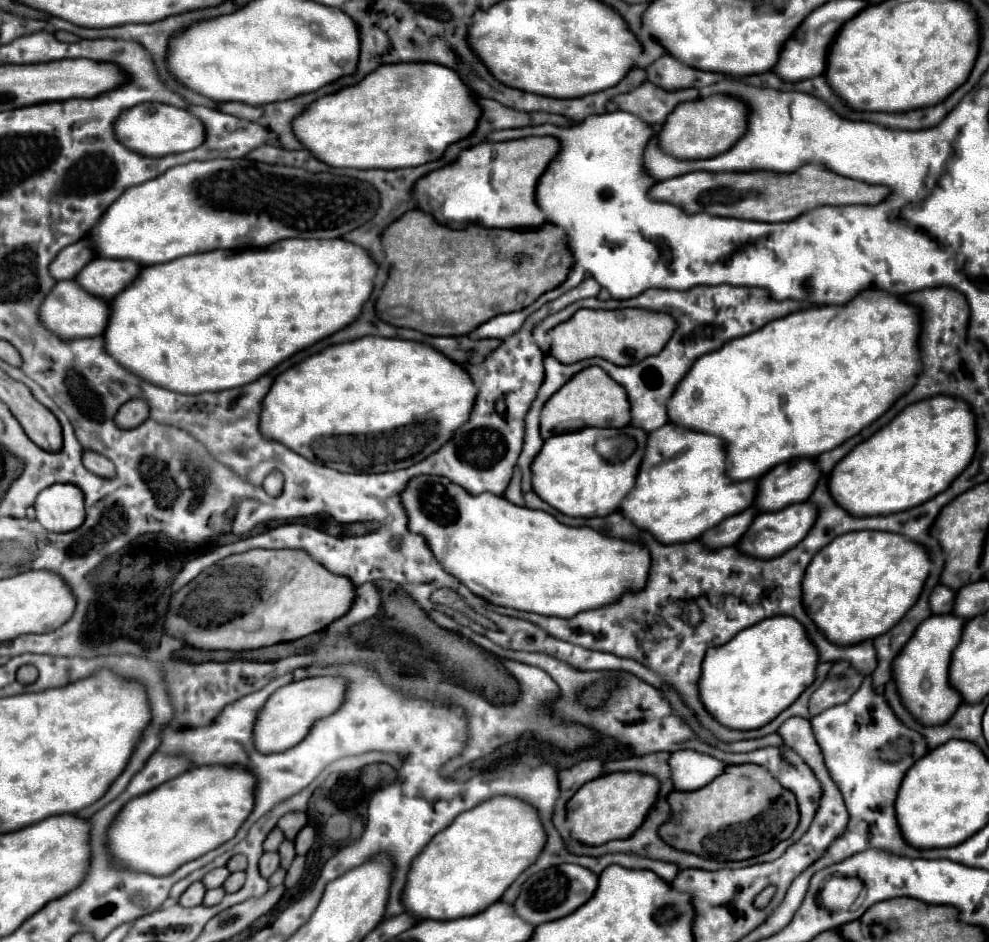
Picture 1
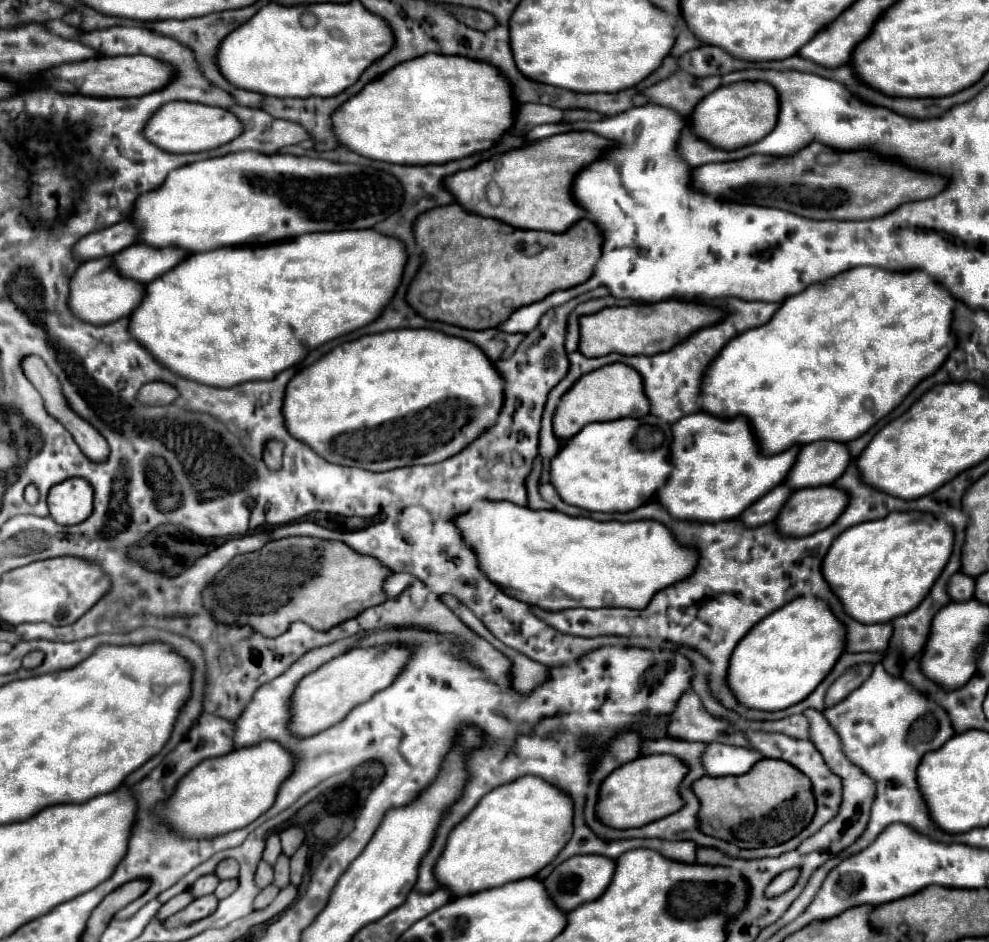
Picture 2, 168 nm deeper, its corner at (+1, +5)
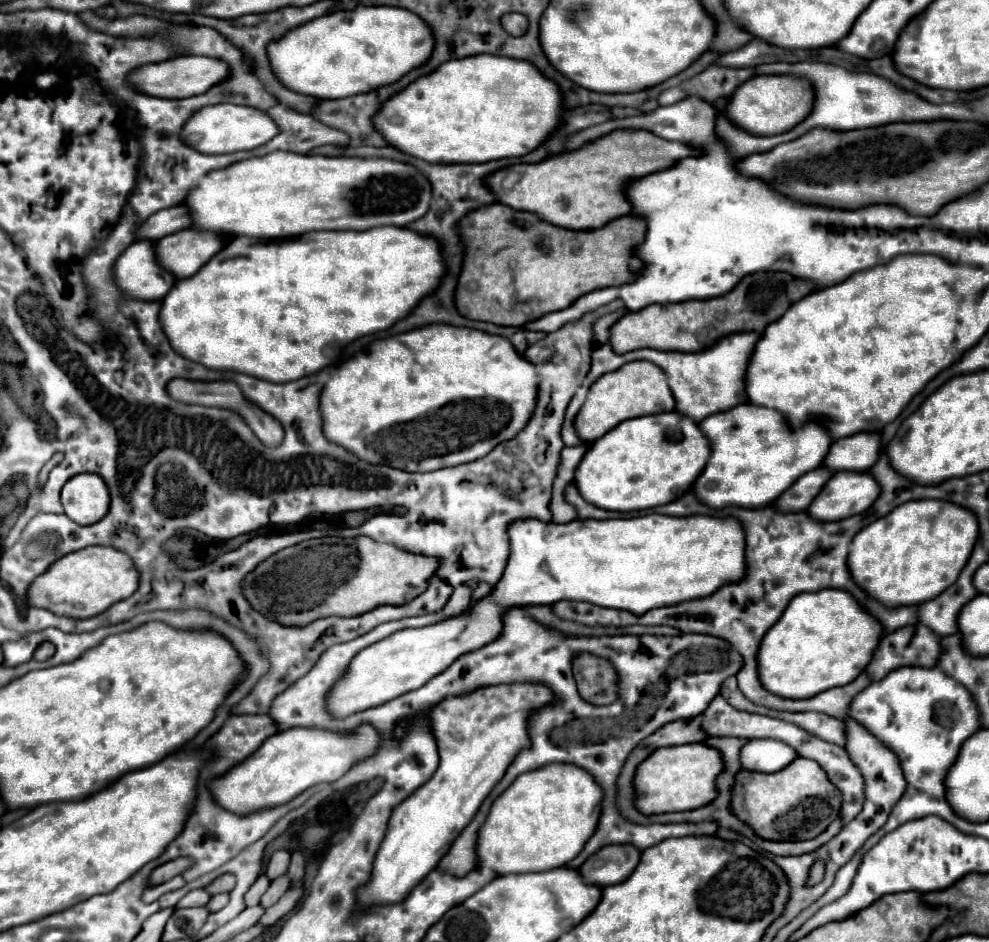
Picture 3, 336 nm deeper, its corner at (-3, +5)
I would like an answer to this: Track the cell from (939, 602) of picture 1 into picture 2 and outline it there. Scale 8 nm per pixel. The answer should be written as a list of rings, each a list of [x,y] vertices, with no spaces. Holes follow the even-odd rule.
[[[956,573],[950,577],[946,585],[946,593],[950,595],[950,601],[968,601],[972,599],[972,577],[964,577],[964,573]]]

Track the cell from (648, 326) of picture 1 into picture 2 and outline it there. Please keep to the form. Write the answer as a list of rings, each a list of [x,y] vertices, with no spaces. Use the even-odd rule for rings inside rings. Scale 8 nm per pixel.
[[[660,301],[660,303],[642,303],[628,307],[606,307],[592,315],[580,317],[580,341],[578,351],[586,357],[600,357],[608,353],[622,355],[656,355],[660,351],[668,351],[672,345],[686,339],[690,333],[700,327],[714,325],[722,319],[722,311],[702,305],[702,303],[686,303],[686,301]]]

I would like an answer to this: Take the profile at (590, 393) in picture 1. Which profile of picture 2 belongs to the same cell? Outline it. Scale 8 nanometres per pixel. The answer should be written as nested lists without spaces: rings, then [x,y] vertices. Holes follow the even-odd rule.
[[[612,363],[582,375],[568,389],[568,393],[562,395],[554,415],[556,423],[552,419],[552,425],[554,425],[554,435],[558,435],[558,439],[570,439],[588,423],[614,421],[622,417],[644,417],[648,415],[648,411],[650,403],[644,395],[640,375],[628,365]]]

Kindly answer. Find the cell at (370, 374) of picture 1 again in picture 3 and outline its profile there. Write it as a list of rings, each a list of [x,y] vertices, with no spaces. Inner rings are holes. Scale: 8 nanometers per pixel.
[[[424,325],[394,337],[378,339],[374,341],[366,353],[358,353],[352,359],[344,361],[330,377],[326,387],[322,389],[322,415],[324,415],[324,433],[330,441],[336,441],[338,445],[344,445],[348,451],[356,453],[360,459],[368,463],[386,463],[394,469],[402,471],[412,471],[412,473],[424,473],[424,471],[436,471],[444,467],[456,467],[464,465],[476,459],[482,459],[488,455],[496,445],[514,439],[532,419],[532,413],[536,409],[536,399],[538,399],[538,385],[540,385],[540,375],[536,373],[536,365],[532,365],[524,355],[516,351],[516,347],[510,343],[510,339],[500,337],[500,335],[490,335],[484,331],[468,329],[468,327],[452,327],[452,325]]]

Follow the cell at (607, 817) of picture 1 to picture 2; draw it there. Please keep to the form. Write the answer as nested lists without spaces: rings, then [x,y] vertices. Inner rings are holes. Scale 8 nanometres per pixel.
[[[652,755],[638,757],[628,765],[612,771],[602,783],[596,803],[596,817],[600,823],[612,829],[632,829],[652,821],[658,821],[682,807],[682,799],[676,789],[686,775],[684,765],[676,757],[668,755]]]

